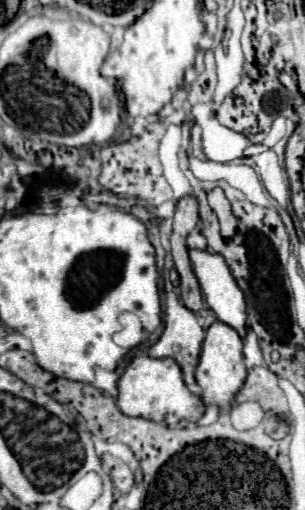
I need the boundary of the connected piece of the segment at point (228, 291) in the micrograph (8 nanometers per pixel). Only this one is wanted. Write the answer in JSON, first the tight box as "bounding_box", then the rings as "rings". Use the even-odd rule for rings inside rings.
{"bounding_box":[189,248,247,338],"rings":[[[191,248],[189,250],[189,258],[191,258],[191,264],[193,264],[195,276],[197,276],[199,284],[201,284],[201,292],[207,298],[209,308],[215,312],[215,316],[221,322],[233,326],[239,332],[239,336],[245,338],[247,336],[247,306],[245,306],[245,296],[243,296],[241,288],[235,284],[235,278],[231,276],[231,272],[229,272],[227,262],[223,260],[223,256]]]}

